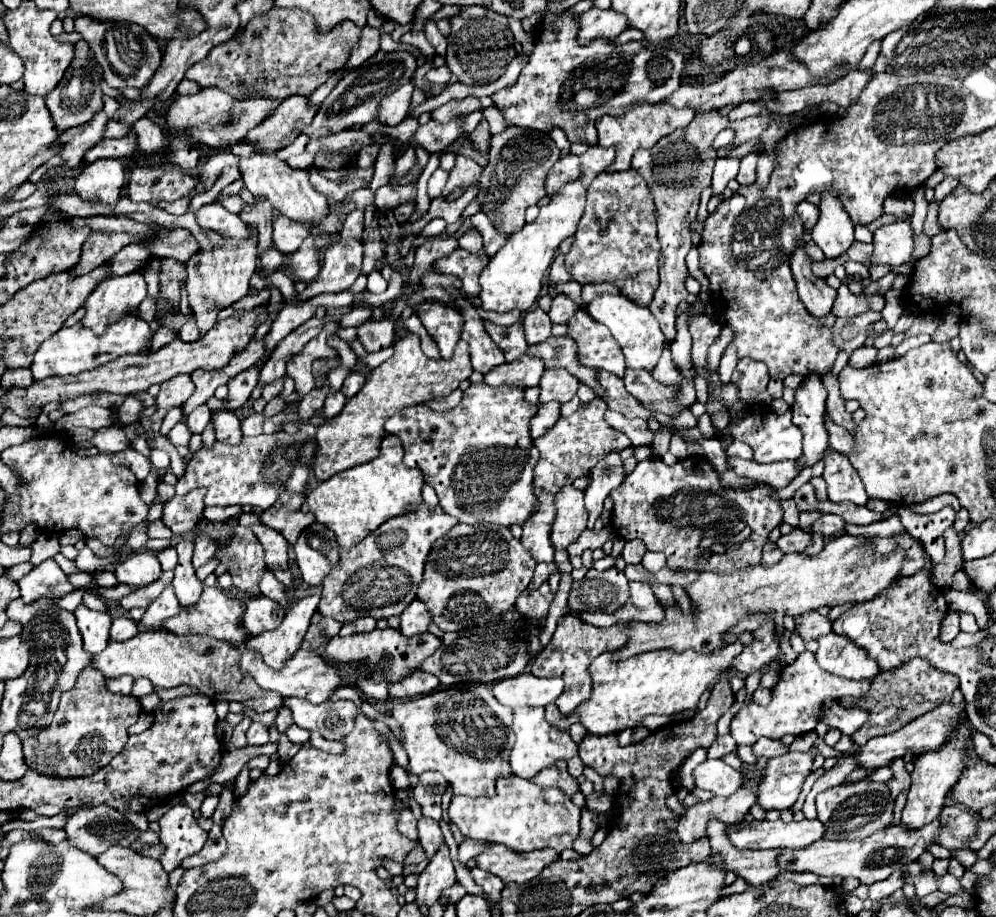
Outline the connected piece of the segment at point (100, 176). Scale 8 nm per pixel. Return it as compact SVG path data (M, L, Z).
M97 160L83 168L77 176L75 192L87 202L103 202L115 206L121 198L125 182L125 166L121 160Z

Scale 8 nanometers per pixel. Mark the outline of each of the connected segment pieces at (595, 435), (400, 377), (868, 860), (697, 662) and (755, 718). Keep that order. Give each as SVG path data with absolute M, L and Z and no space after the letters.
M595 398L591 404L581 406L569 418L559 418L549 432L533 440L533 446L539 450L539 462L533 476L533 494L537 496L539 506L522 525L521 544L537 562L553 562L555 550L553 546L549 546L549 522L553 522L553 498L557 496L557 492L565 484L571 484L575 478L587 476L591 468L595 468L595 464L609 452L619 452L631 446L631 440L623 432L613 430L605 422L605 410L605 402L601 398Z
M405 334L399 338L395 344L395 354L385 360L381 366L377 366L369 376L365 386L347 400L343 410L327 420L315 434L315 456L311 464L313 476L323 482L329 476L343 472L347 468L371 462L373 458L379 456L379 446L385 436L385 420L393 416L395 412L407 408L407 406L417 406L435 398L449 396L453 390L459 388L463 380L471 376L471 362L469 362L469 352L467 352L467 342L459 342L455 348L455 356L451 360L427 360L419 346L419 336L417 334Z
M931 822L921 830L903 830L903 826L891 826L889 830L881 830L865 838L865 842L825 840L805 850L779 850L777 864L781 870L789 872L813 872L817 876L841 876L841 878L851 876L861 880L861 884L875 884L885 880L893 870L901 868L903 862L915 862L933 842L935 834L937 834L937 822Z
M733 642L733 644L725 644L723 648L715 650L713 654L697 654L693 650L687 650L683 654L675 654L671 650L655 650L655 652L645 652L645 654L631 656L631 658L621 660L621 662L611 662L611 652L609 654L601 654L589 666L589 674L591 674L591 682L593 682L593 692L573 712L579 716L579 722L591 734L619 734L619 732L623 732L627 728L629 730L637 728L647 714L665 714L665 716L671 716L669 712L673 708L661 708L661 706L675 704L677 706L675 714L679 714L683 710L691 710L691 708L695 708L699 704L699 698L707 690L707 684L717 674L721 674L723 670L727 670L729 664L731 664L731 660L737 654L741 654L741 650L743 650L743 644L741 642Z
M805 651L795 662L782 668L780 671L780 680L772 690L772 698L769 706L759 706L751 704L743 708L731 722L731 736L735 742L753 746L761 736L767 738L781 738L783 734L793 734L801 736L805 732L811 732L817 724L817 712L821 702L828 698L843 698L851 696L859 698L864 696L870 689L871 681L868 680L850 680L847 678L837 678L837 676L825 672L819 668L815 662L813 652Z

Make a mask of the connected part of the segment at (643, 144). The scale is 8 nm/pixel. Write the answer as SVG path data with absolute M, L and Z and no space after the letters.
M645 104L645 106L633 106L623 116L601 116L597 120L597 134L599 134L599 146L607 148L613 146L617 150L617 156L613 164L607 168L607 172L623 172L631 168L631 156L637 148L651 148L655 146L663 136L673 134L677 128L685 128L695 118L695 112L689 108L673 108L669 104Z

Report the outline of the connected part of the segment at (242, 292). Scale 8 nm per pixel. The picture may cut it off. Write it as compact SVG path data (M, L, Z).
M249 228L251 238L245 242L233 242L231 238L221 238L221 234L213 234L213 238L203 232L195 234L195 238L201 242L201 250L187 262L187 298L201 336L215 326L221 310L233 306L249 292L249 278L255 272L257 260L257 228Z

